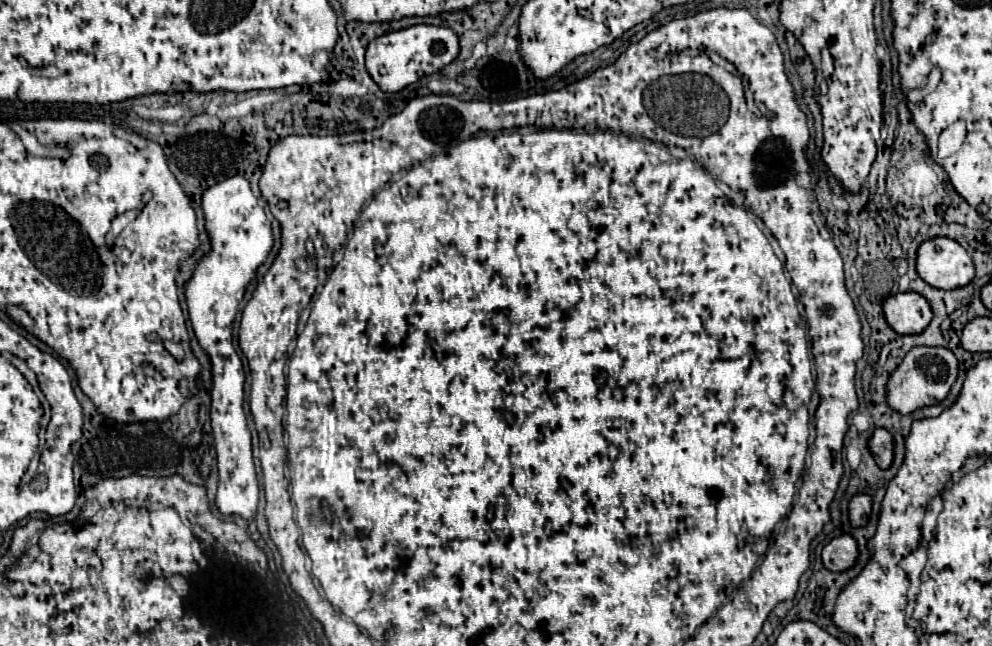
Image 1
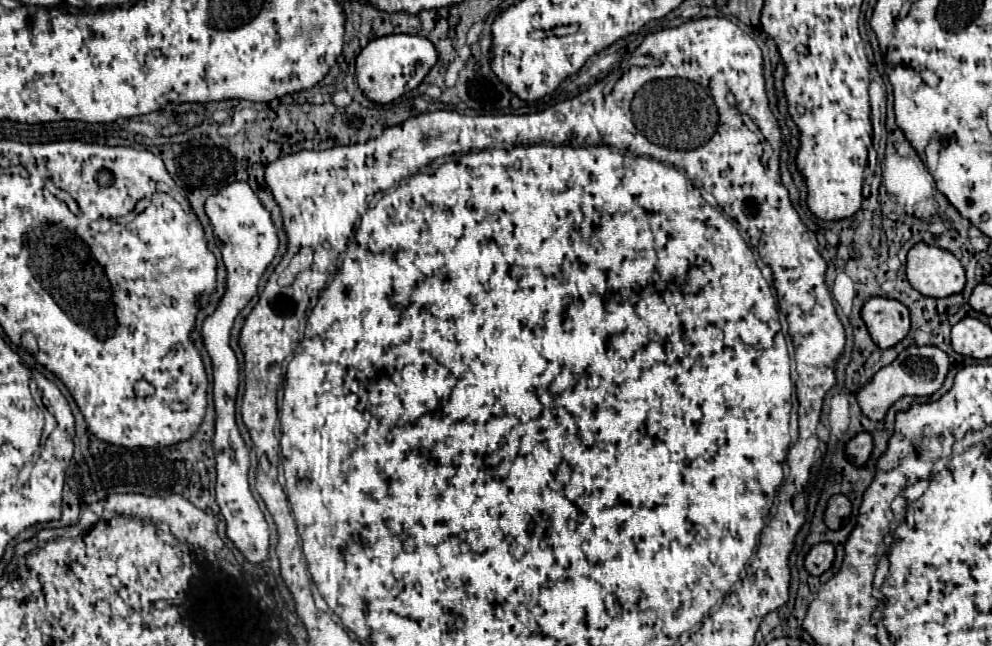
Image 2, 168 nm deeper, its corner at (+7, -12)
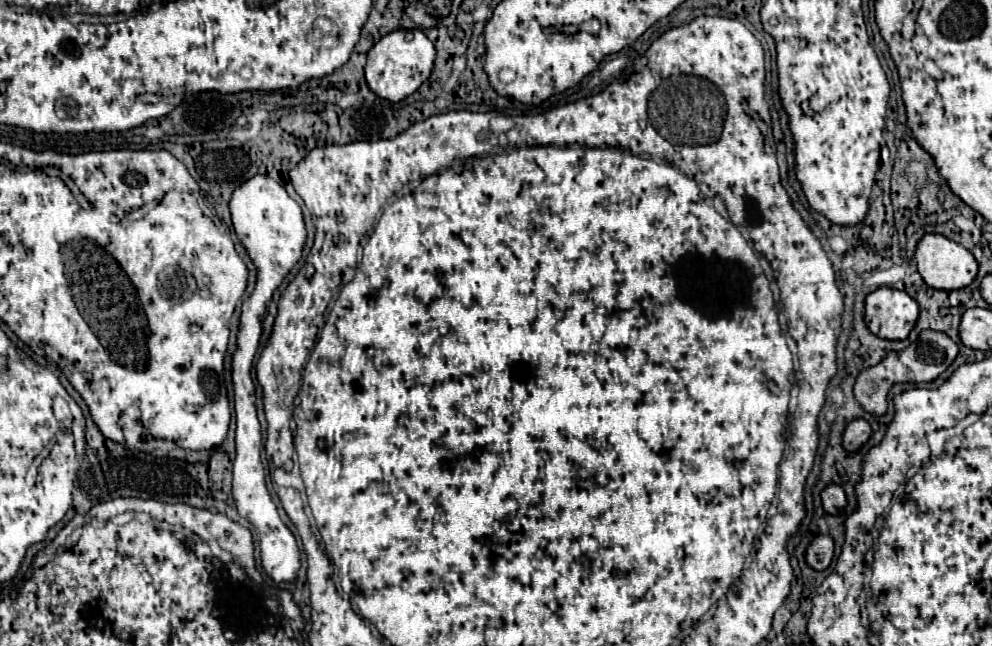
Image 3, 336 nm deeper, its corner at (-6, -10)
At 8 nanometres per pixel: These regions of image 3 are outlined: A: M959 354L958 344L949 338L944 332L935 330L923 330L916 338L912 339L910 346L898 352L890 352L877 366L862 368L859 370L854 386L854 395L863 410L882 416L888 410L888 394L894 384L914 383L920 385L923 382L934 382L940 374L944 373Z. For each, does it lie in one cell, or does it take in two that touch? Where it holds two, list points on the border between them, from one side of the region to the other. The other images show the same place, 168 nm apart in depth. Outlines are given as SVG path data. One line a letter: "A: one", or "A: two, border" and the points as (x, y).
A: one

